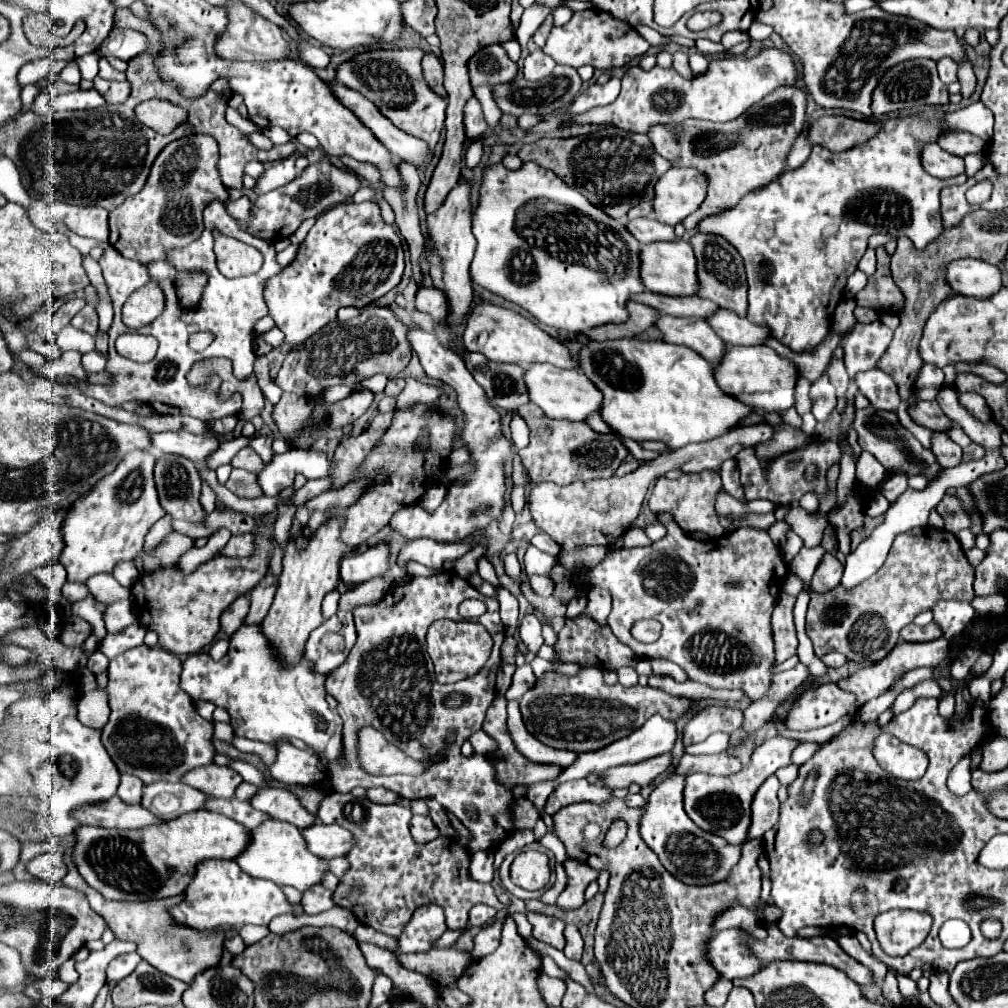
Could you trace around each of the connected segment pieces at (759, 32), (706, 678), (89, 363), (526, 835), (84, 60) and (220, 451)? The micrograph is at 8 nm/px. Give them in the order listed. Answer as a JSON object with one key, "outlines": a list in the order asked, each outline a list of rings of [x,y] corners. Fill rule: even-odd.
{"outlines":[[[[753,23],[751,27],[749,27],[749,31],[747,31],[747,35],[753,39],[753,41],[763,41],[763,39],[767,39],[769,35],[773,33],[773,29],[769,27],[769,25],[763,25],[763,23]]],[[[659,513],[657,519],[663,527],[667,527],[667,535],[663,539],[651,543],[649,547],[615,549],[611,555],[607,555],[607,559],[591,569],[591,585],[605,587],[613,595],[613,609],[607,621],[611,631],[639,657],[661,657],[681,665],[691,681],[699,681],[709,687],[741,685],[741,691],[751,701],[767,697],[777,665],[769,621],[781,591],[781,583],[787,577],[787,565],[779,547],[769,539],[767,531],[759,529],[737,529],[717,539],[697,541],[685,535],[671,515]],[[637,619],[661,621],[661,639],[651,645],[635,641],[629,629]]],[[[91,351],[91,353],[83,355],[83,367],[85,367],[85,371],[99,373],[99,371],[105,369],[105,363],[107,363],[107,361],[105,361],[97,351]]],[[[532,830],[513,832],[494,851],[494,863],[493,863],[494,870],[495,871],[499,870],[501,863],[508,854],[524,849],[535,840],[536,839]]],[[[89,53],[89,55],[83,55],[77,59],[77,65],[81,69],[83,79],[95,79],[97,77],[97,61],[99,61],[97,53]]],[[[235,437],[235,439],[225,439],[221,441],[221,445],[217,447],[217,451],[213,451],[213,455],[209,455],[209,459],[205,461],[205,467],[215,471],[219,465],[225,465],[233,459],[233,455],[243,449],[247,445],[247,437]]]]}

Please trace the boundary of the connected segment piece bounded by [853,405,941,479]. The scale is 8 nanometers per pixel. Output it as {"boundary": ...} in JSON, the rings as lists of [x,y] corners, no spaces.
{"boundary":[[[871,405],[865,409],[857,409],[853,427],[857,431],[857,443],[861,445],[861,449],[877,457],[877,461],[885,469],[899,469],[907,475],[921,473],[921,475],[927,475],[929,479],[933,479],[941,471],[941,467],[935,461],[935,455],[929,449],[921,447],[921,443],[911,435],[911,431],[899,425],[897,415],[891,411],[877,411]]]}

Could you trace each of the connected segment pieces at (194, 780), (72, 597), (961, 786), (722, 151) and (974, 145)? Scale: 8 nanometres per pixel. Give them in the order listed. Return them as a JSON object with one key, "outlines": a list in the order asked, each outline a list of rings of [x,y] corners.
{"outlines":[[[[209,763],[209,767],[195,767],[193,771],[187,771],[181,777],[181,781],[199,791],[205,791],[205,795],[227,799],[227,797],[233,797],[235,787],[243,779],[229,767],[219,767]]],[[[69,581],[64,584],[62,593],[71,604],[86,598],[90,594],[85,584]]],[[[969,755],[965,759],[961,759],[953,771],[949,773],[949,781],[947,781],[949,789],[955,795],[965,795],[971,791],[971,769],[969,769]]],[[[777,87],[777,91],[769,93],[735,121],[709,123],[695,119],[683,123],[681,129],[653,127],[649,131],[655,151],[673,163],[673,167],[697,167],[705,171],[707,197],[693,215],[683,219],[687,231],[695,229],[703,217],[735,205],[745,193],[763,187],[787,169],[787,153],[795,135],[803,131],[805,99],[807,93],[801,87]]],[[[945,133],[939,139],[939,145],[941,149],[959,157],[984,152],[987,149],[987,143],[971,133]]]]}

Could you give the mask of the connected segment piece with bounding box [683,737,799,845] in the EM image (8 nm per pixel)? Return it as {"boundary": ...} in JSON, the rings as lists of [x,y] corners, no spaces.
{"boundary":[[[773,737],[765,741],[761,747],[757,747],[751,755],[749,767],[743,767],[739,773],[733,773],[729,777],[715,777],[707,773],[693,773],[685,779],[685,789],[683,789],[683,803],[685,803],[685,813],[693,823],[713,835],[723,837],[727,843],[739,845],[745,841],[747,827],[751,821],[751,799],[755,791],[761,787],[761,783],[771,777],[779,767],[791,765],[791,751],[799,743],[783,739],[783,737]]]}

